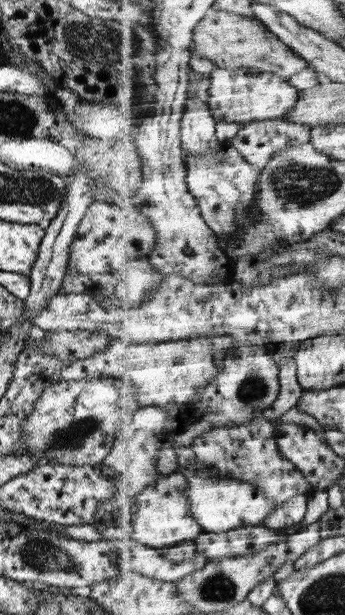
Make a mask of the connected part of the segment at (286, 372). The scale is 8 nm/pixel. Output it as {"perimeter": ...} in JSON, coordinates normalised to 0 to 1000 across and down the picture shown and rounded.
{"perimeter":[[[826,582],[809,597],[809,644],[786,663],[765,667],[780,683],[803,683],[826,676],[843,663],[855,663],[878,639],[861,621],[861,592],[846,582]]]}

